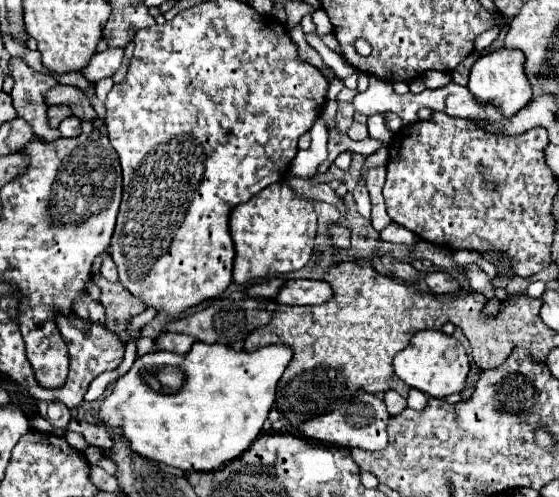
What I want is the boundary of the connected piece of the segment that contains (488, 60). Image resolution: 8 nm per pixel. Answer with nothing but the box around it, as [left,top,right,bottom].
[468,48,532,116]

